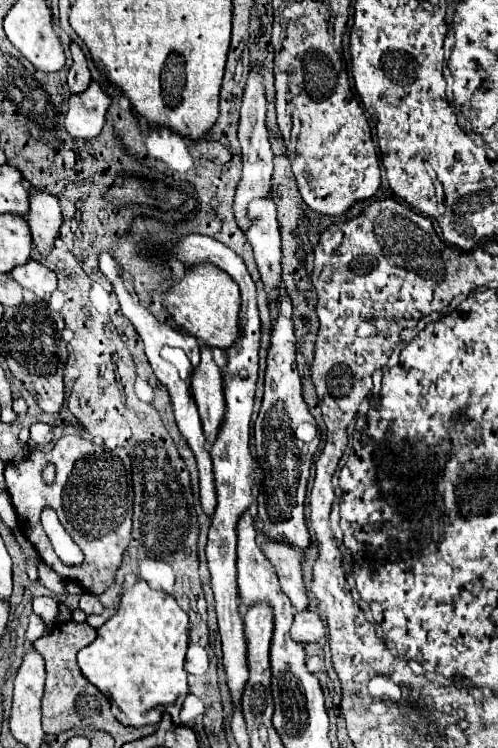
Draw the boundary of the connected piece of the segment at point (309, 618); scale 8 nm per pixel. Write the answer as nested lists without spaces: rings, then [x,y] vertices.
[[[302,611],[294,615],[294,623],[290,629],[290,637],[298,643],[314,643],[324,639],[324,623],[314,611]]]

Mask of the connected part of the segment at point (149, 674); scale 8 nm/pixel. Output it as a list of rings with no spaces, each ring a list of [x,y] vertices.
[[[138,581],[132,589],[122,593],[116,615],[110,617],[98,629],[96,641],[92,641],[78,653],[78,665],[84,677],[110,699],[112,713],[122,725],[126,727],[158,725],[164,713],[172,713],[172,719],[178,721],[178,713],[188,695],[188,681],[184,669],[186,647],[188,647],[188,615],[178,607],[178,603],[170,595],[166,595],[164,591],[150,589],[146,581]]]

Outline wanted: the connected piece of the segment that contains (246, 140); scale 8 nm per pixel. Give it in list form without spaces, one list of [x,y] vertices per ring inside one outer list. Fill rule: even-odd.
[[[250,71],[246,89],[244,89],[244,99],[242,99],[242,109],[240,109],[240,125],[238,125],[238,139],[242,145],[242,179],[236,189],[234,197],[234,217],[238,227],[244,231],[250,227],[248,219],[248,203],[252,199],[264,199],[270,197],[270,177],[272,177],[272,149],[268,141],[268,131],[266,131],[266,97],[264,97],[264,87],[262,87],[262,77],[256,71]]]

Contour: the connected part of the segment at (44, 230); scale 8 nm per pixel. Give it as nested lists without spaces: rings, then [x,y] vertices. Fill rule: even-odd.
[[[34,191],[30,195],[30,213],[26,219],[36,249],[40,251],[40,255],[48,255],[54,249],[54,241],[60,235],[62,227],[58,197],[46,191]]]

